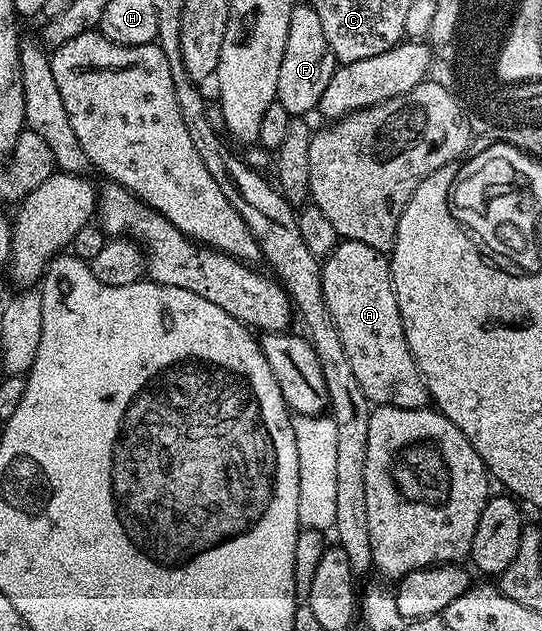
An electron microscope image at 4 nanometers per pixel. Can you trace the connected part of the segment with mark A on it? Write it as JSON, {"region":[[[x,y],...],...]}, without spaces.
{"region":[[[347,239],[338,242],[336,249],[325,256],[321,264],[321,276],[323,277],[323,297],[327,301],[327,309],[331,309],[335,329],[339,329],[339,338],[342,339],[343,349],[347,352],[347,362],[351,364],[351,369],[355,372],[363,393],[367,393],[370,404],[403,409],[429,407],[431,403],[429,390],[421,371],[417,368],[415,357],[407,345],[403,317],[399,313],[393,288],[391,263],[386,252],[371,249],[371,245],[363,245],[363,241]]]}

